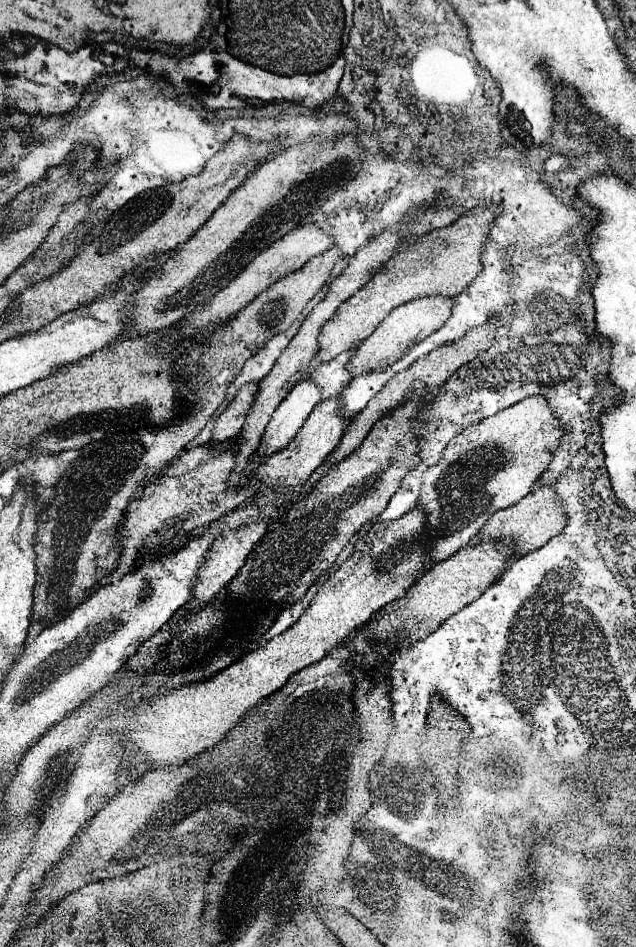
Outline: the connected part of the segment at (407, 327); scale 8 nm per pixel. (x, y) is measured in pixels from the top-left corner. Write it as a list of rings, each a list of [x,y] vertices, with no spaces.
[[[431,297],[431,299],[413,299],[411,303],[405,303],[403,307],[391,311],[391,315],[387,315],[387,319],[375,329],[375,333],[369,335],[355,353],[351,353],[351,359],[347,363],[347,371],[351,373],[351,377],[359,377],[371,371],[385,371],[387,367],[391,367],[395,361],[399,361],[399,357],[405,355],[405,351],[427,339],[449,319],[451,305],[453,299]]]

